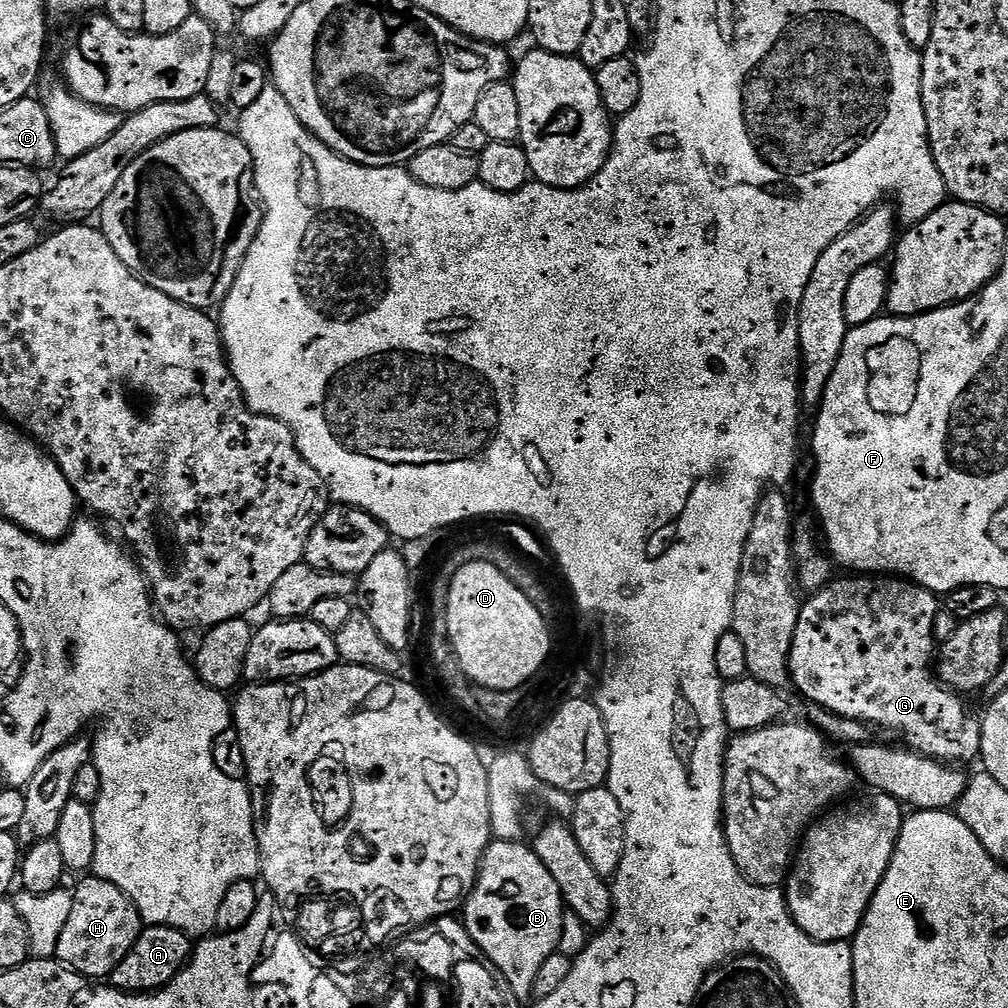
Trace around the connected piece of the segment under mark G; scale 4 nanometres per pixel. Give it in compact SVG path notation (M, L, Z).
M856 574L851 577L853 580L833 579L828 587L821 588L809 595L803 601L800 610L800 621L794 630L794 642L790 650L790 662L788 670L791 683L796 683L801 694L808 700L813 700L813 705L827 708L836 716L845 716L851 720L862 720L869 726L881 724L884 728L889 728L892 732L904 732L903 743L913 752L920 752L923 756L929 756L931 760L943 760L953 766L964 766L967 760L976 760L980 755L980 726L982 723L979 715L968 712L964 705L965 697L961 693L941 684L935 671L934 661L938 656L938 641L934 634L934 618L942 611L942 604L938 601L937 593L929 588L924 588L921 584L914 584L911 580L903 578L893 578L888 574Z

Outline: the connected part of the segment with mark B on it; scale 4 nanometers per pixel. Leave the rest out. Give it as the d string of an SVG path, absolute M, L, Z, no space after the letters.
M493 839L480 861L472 893L462 905L462 927L476 943L483 959L503 974L516 997L524 1002L532 996L542 962L560 947L565 911L558 882L550 878L550 870L542 866L538 854L524 842Z

